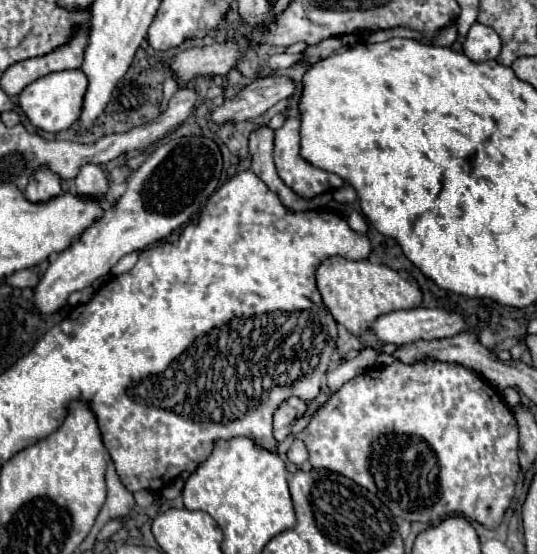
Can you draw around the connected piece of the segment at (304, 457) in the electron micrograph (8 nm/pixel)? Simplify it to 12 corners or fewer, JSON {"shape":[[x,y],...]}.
{"shape":[[294,439],[288,449],[288,459],[294,465],[308,461],[308,449],[302,439]]}

